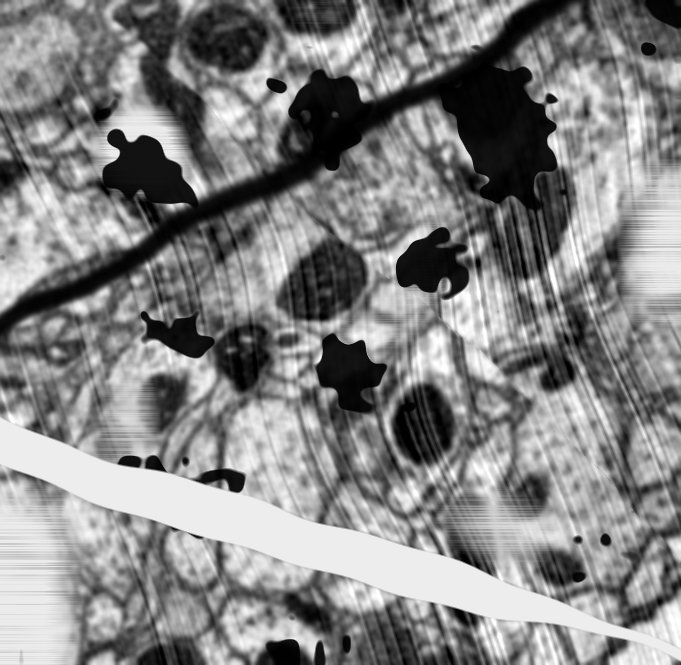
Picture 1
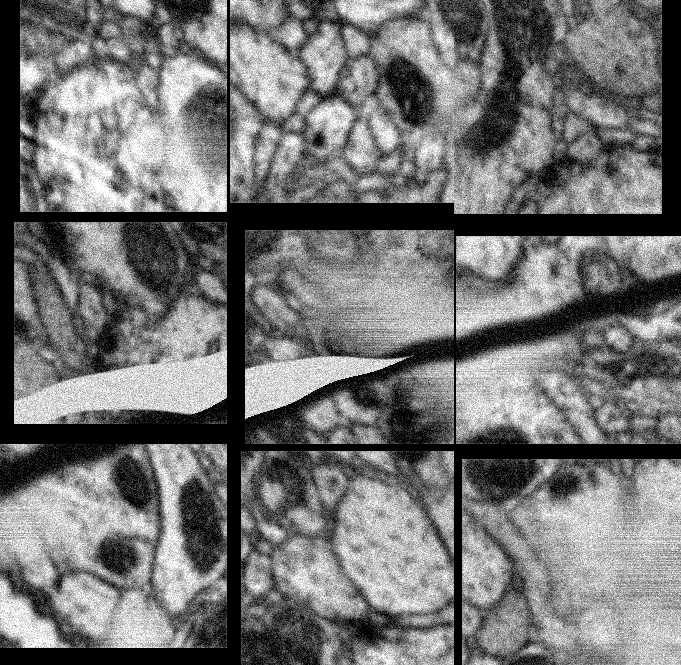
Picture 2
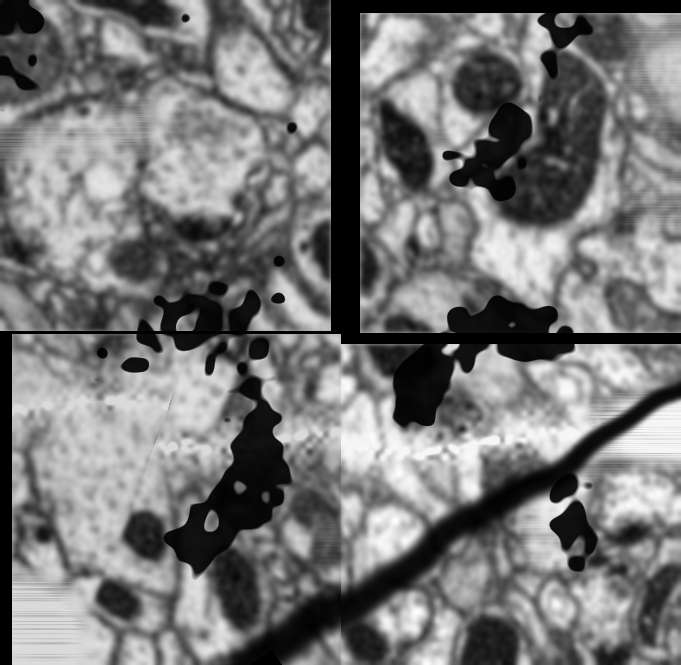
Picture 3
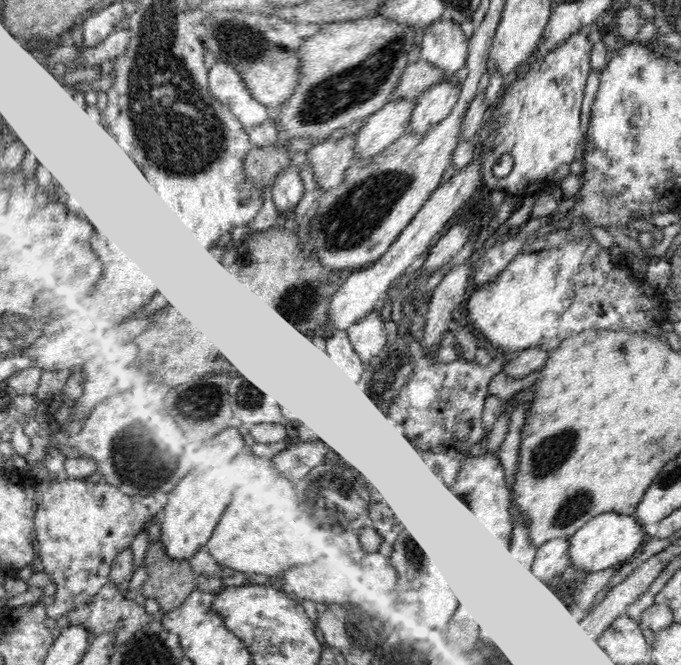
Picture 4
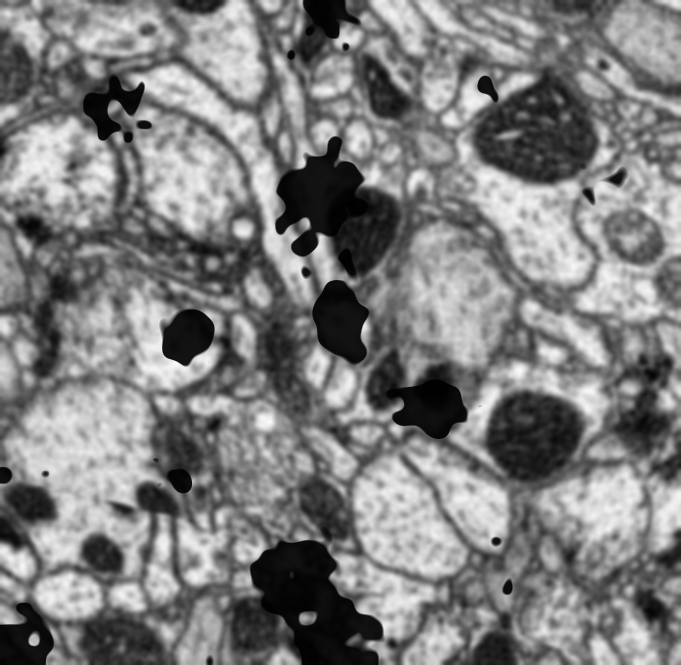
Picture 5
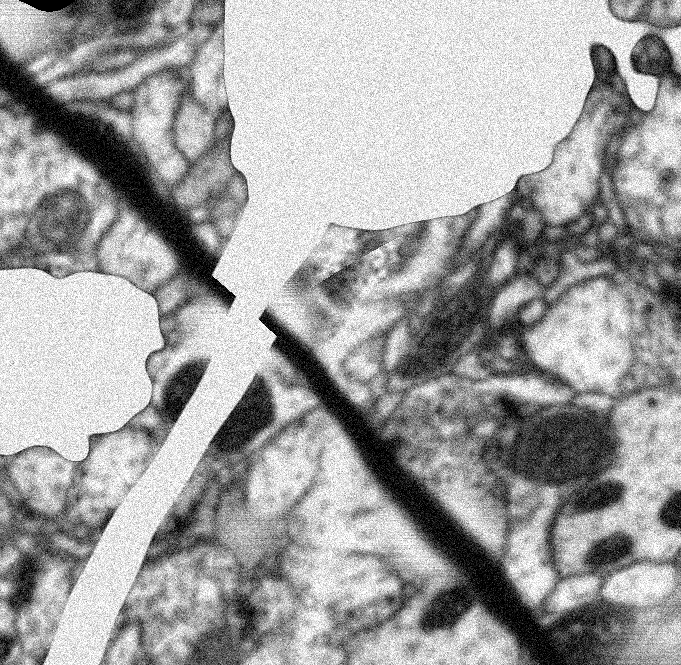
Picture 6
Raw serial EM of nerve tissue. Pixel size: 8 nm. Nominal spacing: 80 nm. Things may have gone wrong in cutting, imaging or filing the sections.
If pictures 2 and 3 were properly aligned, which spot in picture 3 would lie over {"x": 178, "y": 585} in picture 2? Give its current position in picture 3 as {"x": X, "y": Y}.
{"x": 209, "y": 650}

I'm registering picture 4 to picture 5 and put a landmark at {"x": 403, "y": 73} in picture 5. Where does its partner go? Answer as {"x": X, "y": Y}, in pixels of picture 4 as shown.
{"x": 345, "y": 55}

